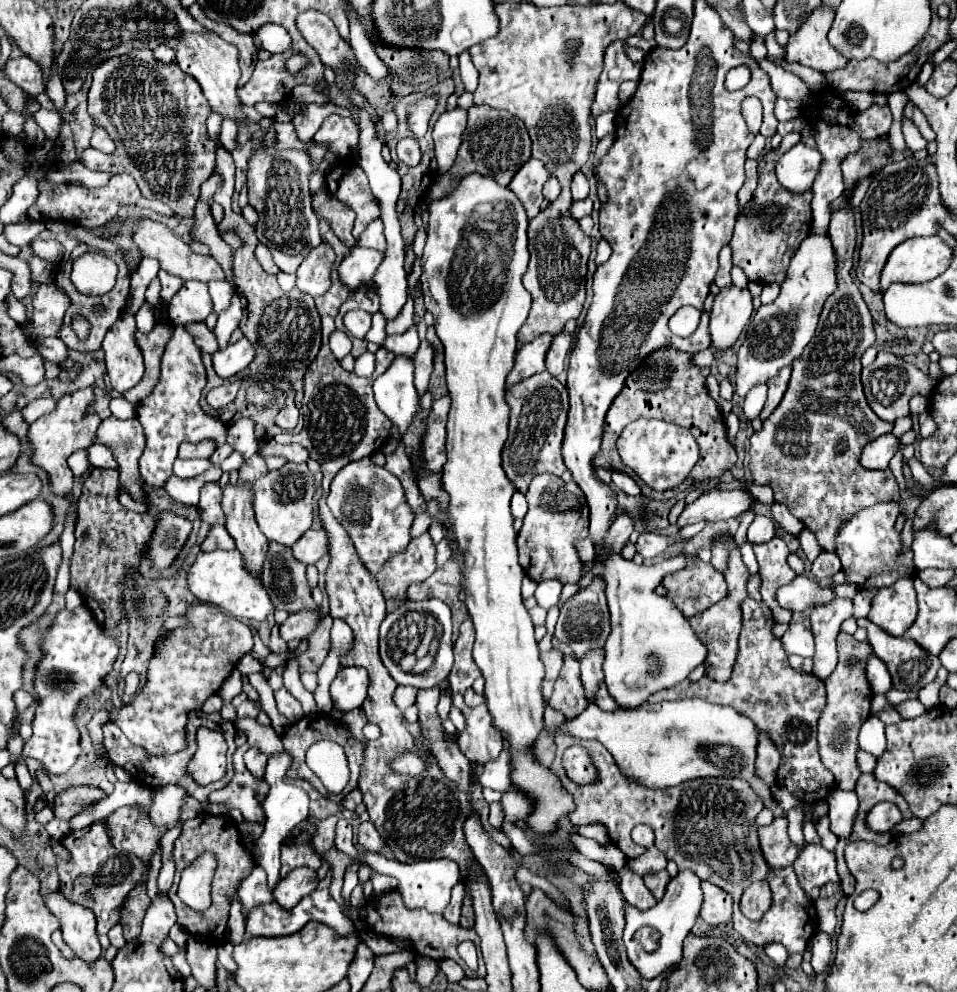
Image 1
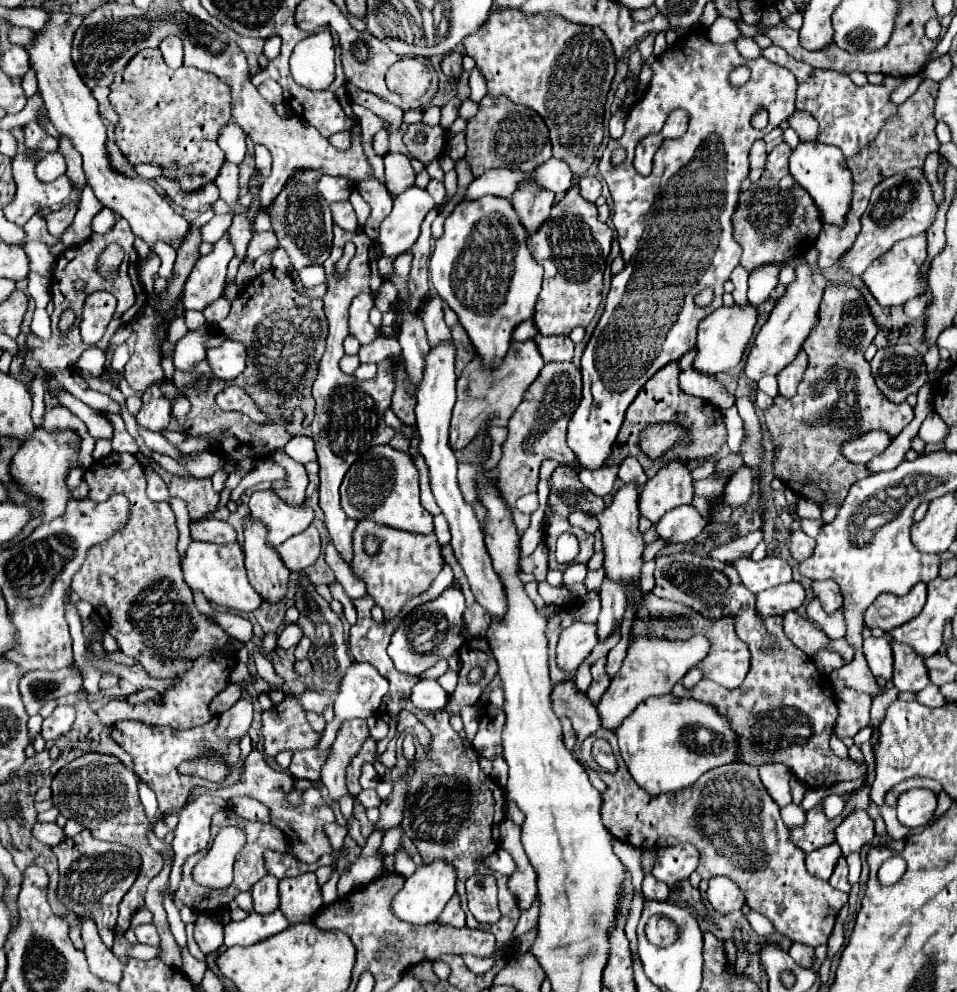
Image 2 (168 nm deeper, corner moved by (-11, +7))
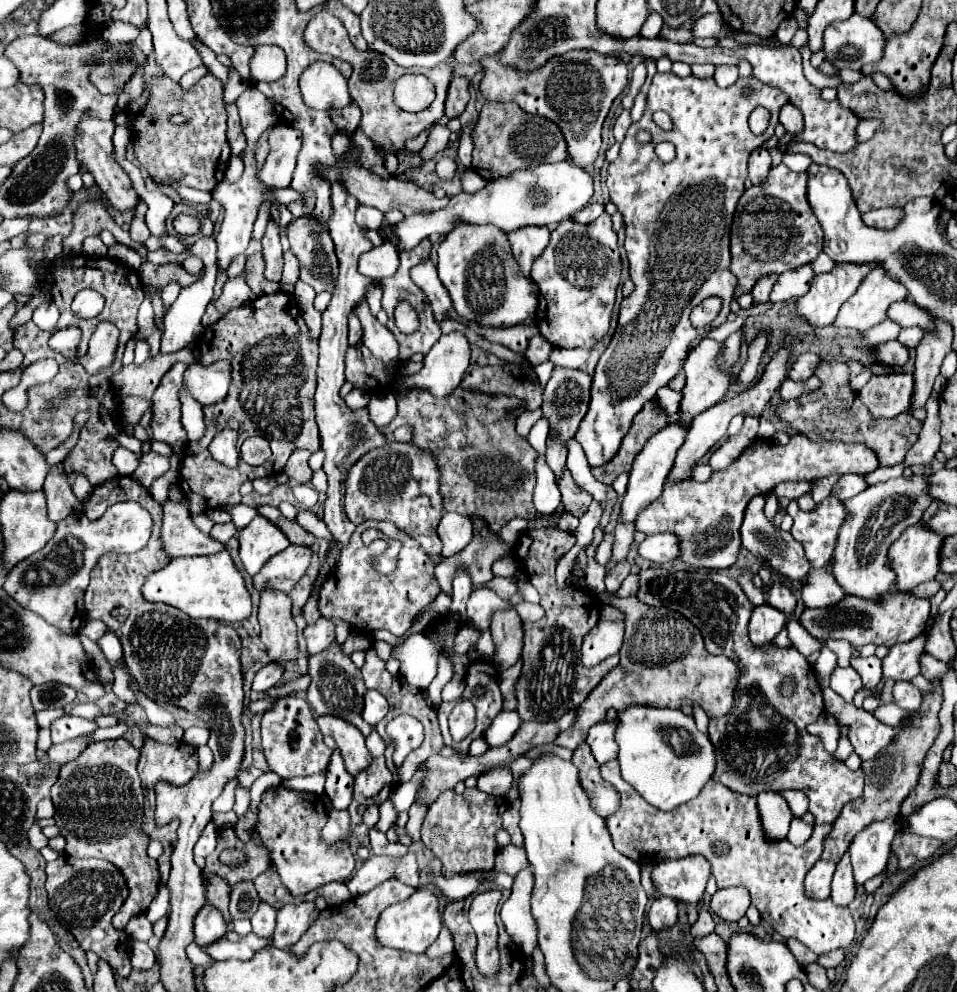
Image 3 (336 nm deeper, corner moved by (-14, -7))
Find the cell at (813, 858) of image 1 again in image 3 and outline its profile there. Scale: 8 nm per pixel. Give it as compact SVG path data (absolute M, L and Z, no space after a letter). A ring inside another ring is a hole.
M832 861L816 863L804 881L804 891L810 899L828 899L830 897L830 881L836 865Z

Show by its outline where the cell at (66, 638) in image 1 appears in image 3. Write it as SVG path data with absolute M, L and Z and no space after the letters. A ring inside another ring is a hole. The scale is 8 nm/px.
M64 715L64 717L56 719L50 729L52 729L52 743L64 743L64 741L76 739L80 735L92 733L94 729L98 729L98 725L94 721L88 721L82 717Z

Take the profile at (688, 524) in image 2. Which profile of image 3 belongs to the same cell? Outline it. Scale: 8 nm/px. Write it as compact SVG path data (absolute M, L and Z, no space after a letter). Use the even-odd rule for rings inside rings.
M658 533L646 537L638 545L638 555L652 563L668 563L678 557L678 539L668 533Z

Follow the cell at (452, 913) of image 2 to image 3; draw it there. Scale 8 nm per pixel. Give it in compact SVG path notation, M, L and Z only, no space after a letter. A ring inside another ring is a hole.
M444 927L444 929L440 931L438 939L428 947L426 955L428 955L430 959L438 959L438 957L448 955L448 953L452 953L452 951L454 951L454 939L452 939L452 933Z

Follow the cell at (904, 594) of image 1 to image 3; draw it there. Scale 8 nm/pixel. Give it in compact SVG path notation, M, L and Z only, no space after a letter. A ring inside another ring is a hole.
M888 593L880 597L880 603L872 603L872 599L856 599L856 595L846 595L834 607L804 607L798 615L798 623L818 641L828 639L846 639L854 649L860 649L868 643L892 647L896 643L912 641L920 631L924 631L924 623L930 615L930 601L914 597L912 593Z

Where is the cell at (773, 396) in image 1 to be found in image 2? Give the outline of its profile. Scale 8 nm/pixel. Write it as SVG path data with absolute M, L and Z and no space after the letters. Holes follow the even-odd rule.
M801 351L791 365L787 365L781 373L777 373L779 395L781 397L785 397L785 399L793 397L793 393L795 393L801 377L803 377L803 373L805 373L805 369L807 369L807 355Z

